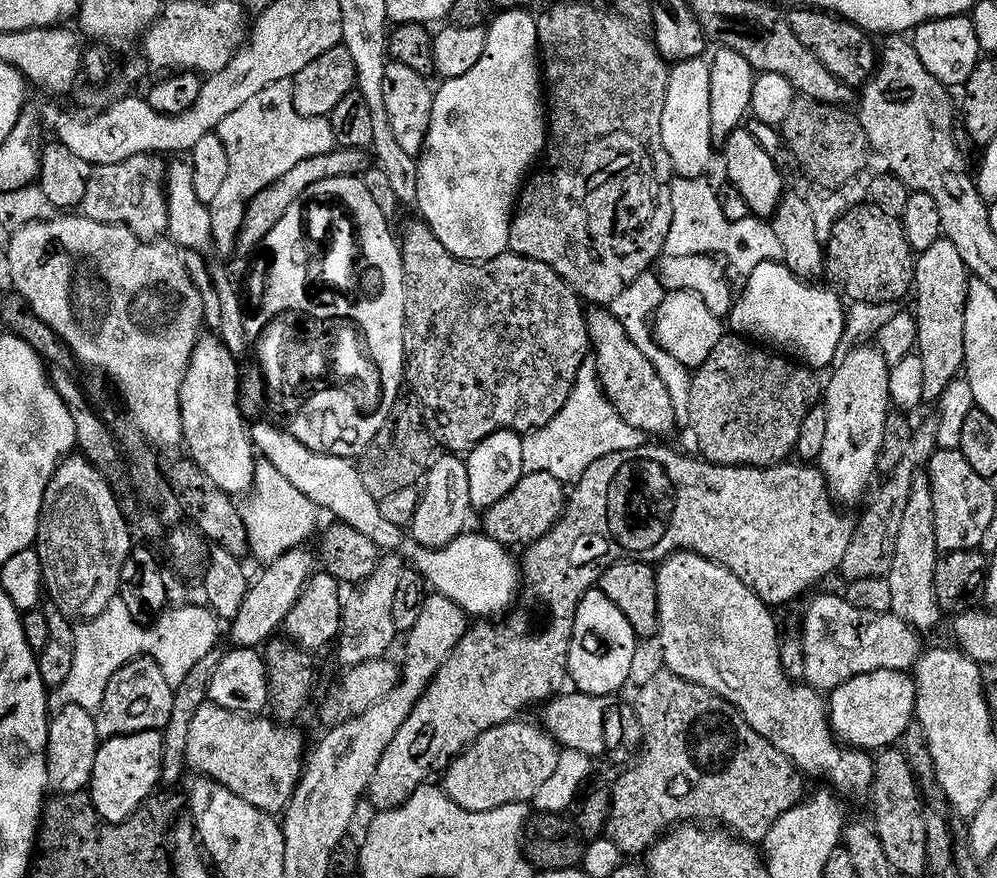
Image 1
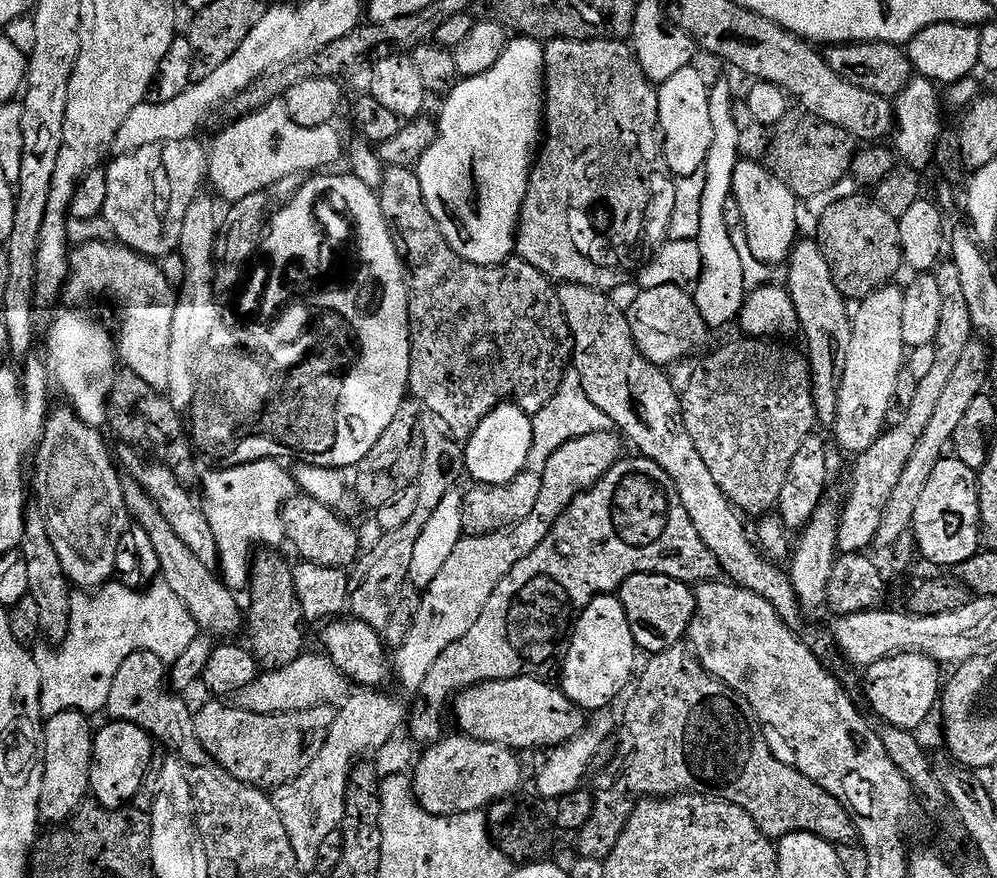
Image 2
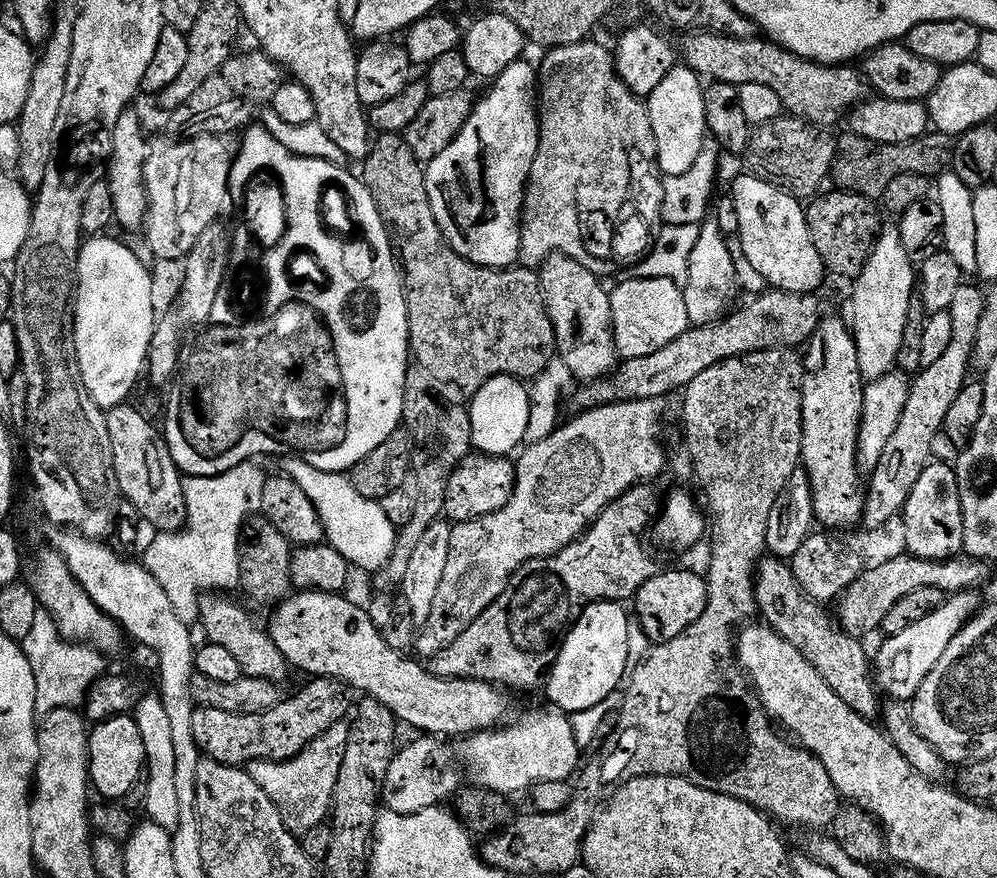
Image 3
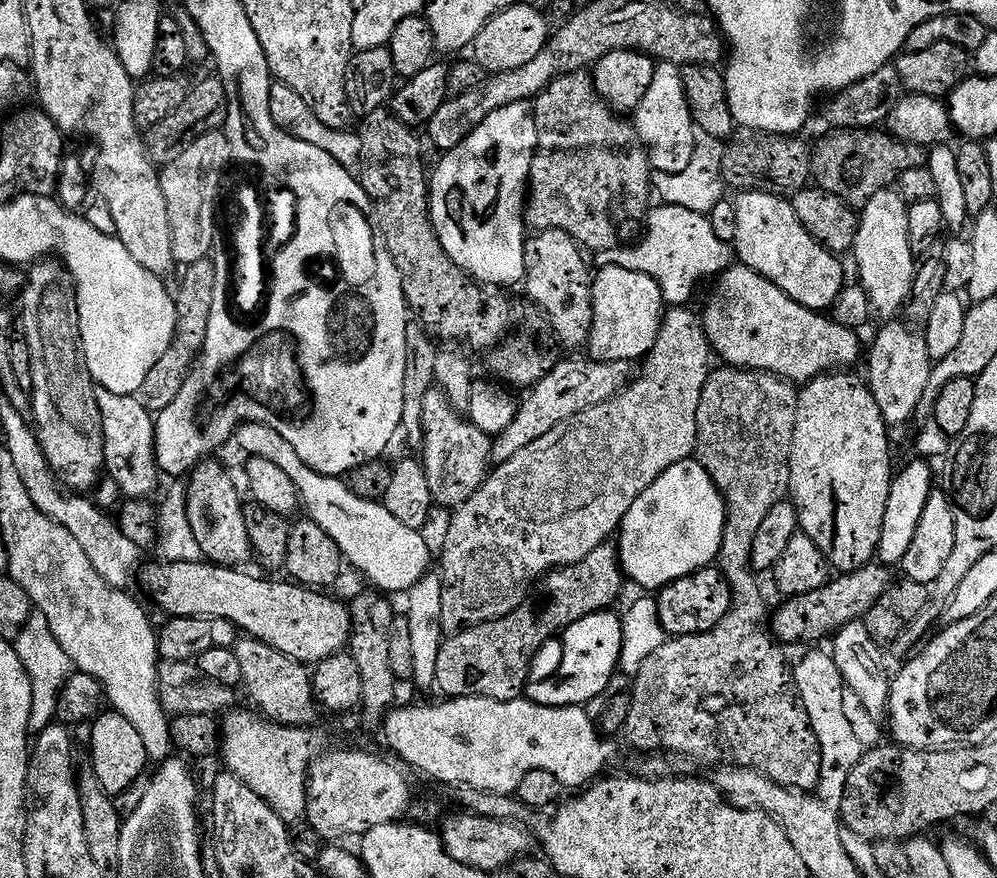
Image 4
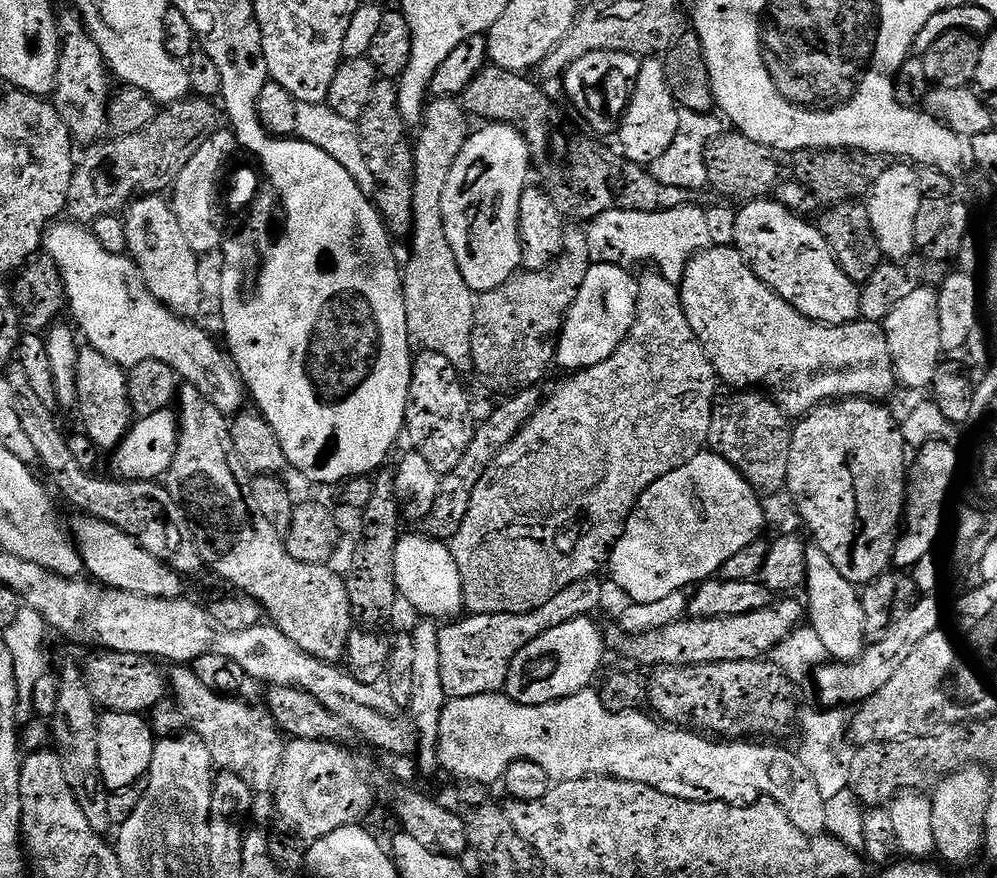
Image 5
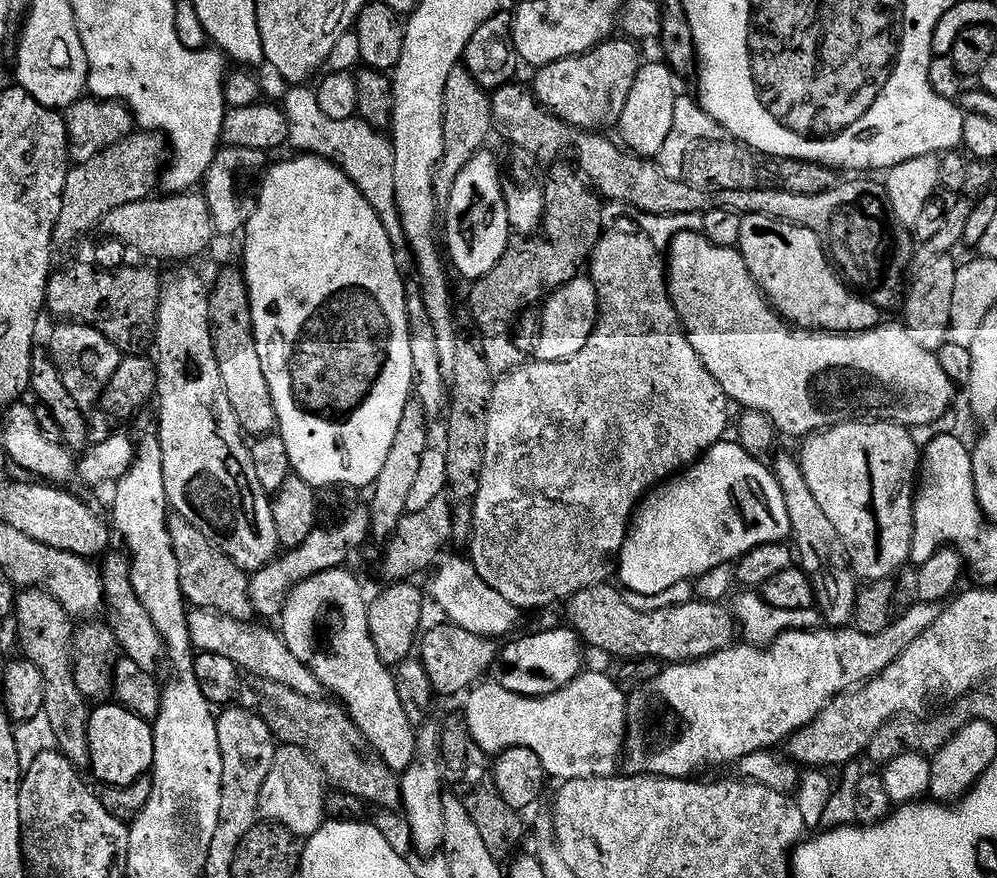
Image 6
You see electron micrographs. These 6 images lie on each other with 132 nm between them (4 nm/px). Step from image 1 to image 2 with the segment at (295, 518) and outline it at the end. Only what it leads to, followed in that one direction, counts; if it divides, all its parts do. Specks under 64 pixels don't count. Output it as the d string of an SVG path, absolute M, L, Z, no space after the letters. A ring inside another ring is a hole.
M277 459L255 460L238 467L204 469L199 473L202 486L202 507L218 543L220 574L223 582L234 593L241 593L251 581L252 548L256 543L264 548L278 548L286 534L282 513L284 503L295 495L295 479L286 472Z

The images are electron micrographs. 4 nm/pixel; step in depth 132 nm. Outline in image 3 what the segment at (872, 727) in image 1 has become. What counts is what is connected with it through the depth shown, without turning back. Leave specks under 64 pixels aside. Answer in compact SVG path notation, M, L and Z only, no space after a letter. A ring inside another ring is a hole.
M958 592L949 595L944 604L930 614L930 618L922 618L922 622L902 630L902 634L887 637L877 652L874 652L874 676L878 688L885 697L901 702L910 702L916 691L926 682L930 670L938 666L942 654L946 654L946 646L954 642L954 638L965 624L981 611L979 595L976 592Z

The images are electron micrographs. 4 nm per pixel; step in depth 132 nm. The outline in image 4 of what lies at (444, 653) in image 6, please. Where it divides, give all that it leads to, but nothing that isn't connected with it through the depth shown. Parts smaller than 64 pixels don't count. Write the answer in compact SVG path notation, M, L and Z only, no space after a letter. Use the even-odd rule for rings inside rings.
M611 543L598 546L594 554L586 554L582 562L549 572L535 585L534 591L523 604L519 604L510 614L497 620L487 620L473 628L449 635L443 641L438 654L438 666L435 687L444 691L448 698L458 696L481 696L498 702L510 702L525 695L529 683L528 671L532 668L532 659L543 644L559 637L574 622L586 618L595 612L602 612L613 607L612 603L620 596L626 585L626 577L620 567L620 553Z

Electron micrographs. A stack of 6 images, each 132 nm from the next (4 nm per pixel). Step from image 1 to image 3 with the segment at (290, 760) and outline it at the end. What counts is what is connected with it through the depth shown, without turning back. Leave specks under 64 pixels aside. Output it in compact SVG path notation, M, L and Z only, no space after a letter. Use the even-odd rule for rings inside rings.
M312 678L301 692L281 699L278 706L262 714L226 714L226 710L197 707L194 714L194 742L209 760L220 764L247 766L256 760L293 760L318 737L326 734L330 726L345 723L350 712L350 689L340 680Z

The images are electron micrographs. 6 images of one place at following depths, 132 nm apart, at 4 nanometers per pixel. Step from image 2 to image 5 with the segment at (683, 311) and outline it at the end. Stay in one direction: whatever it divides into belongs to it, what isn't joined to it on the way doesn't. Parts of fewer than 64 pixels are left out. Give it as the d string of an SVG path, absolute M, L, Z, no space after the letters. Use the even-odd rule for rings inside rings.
M593 264L586 274L586 282L582 282L582 290L578 290L578 298L574 298L556 342L555 363L561 364L565 373L606 362L632 331L640 286L637 277L627 271L631 272L618 264Z

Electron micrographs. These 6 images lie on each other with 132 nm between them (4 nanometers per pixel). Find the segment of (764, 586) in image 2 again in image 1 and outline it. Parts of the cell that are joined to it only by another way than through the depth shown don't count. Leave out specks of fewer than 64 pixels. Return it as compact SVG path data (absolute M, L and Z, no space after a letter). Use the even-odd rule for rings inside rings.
M593 307L587 313L587 318L590 348L595 355L601 386L604 388L609 402L616 407L618 414L626 423L649 437L670 435L678 427L678 421L674 414L674 402L670 398L670 390L666 386L666 382L662 382L658 371L650 364L650 359L646 358L645 354L638 350L638 347L634 346L634 342L630 340L630 335L626 334L624 326L618 322L607 307Z

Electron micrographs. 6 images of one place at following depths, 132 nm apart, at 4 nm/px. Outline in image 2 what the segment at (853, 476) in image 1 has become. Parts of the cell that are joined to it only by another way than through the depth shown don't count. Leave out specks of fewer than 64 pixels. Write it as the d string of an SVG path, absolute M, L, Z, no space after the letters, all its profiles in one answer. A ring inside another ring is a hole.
M896 286L879 288L859 301L852 322L850 354L842 374L840 401L834 431L836 440L848 452L859 454L870 450L885 431L887 410L890 408L898 374L906 368L906 349L902 338L903 291Z

